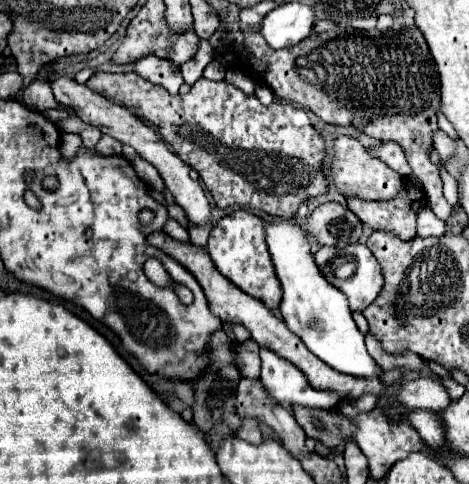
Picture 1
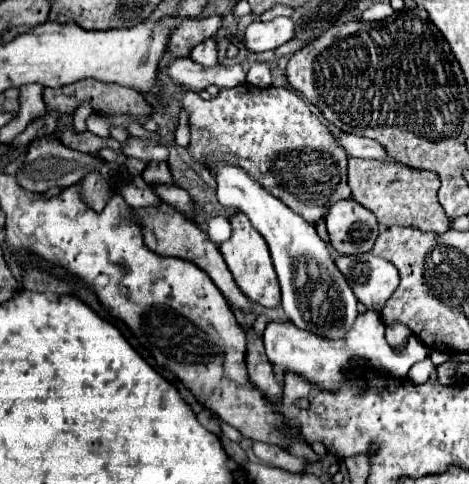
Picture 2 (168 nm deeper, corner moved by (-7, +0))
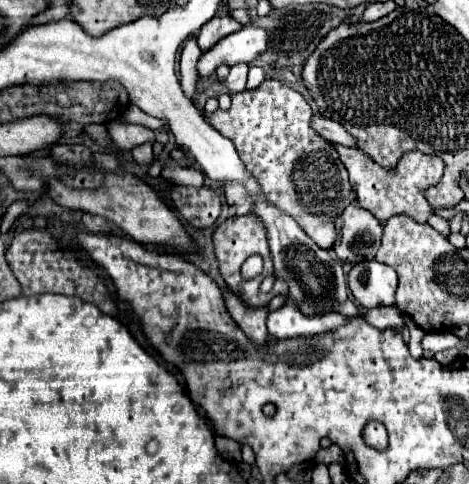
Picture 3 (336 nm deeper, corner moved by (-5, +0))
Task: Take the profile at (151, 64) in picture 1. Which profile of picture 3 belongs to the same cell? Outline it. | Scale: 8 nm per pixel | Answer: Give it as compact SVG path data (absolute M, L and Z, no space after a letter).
M235 64L229 70L229 76L223 80L223 86L229 92L243 92L245 90L245 82L247 82L247 70L249 70L247 64Z

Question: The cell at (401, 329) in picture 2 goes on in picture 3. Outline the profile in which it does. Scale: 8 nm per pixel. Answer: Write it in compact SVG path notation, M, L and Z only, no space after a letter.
M385 306L385 308L375 308L375 310L367 310L367 320L371 326L379 328L379 330L387 330L387 328L393 328L393 330L399 330L405 326L405 320L401 316L399 310L395 310L393 306Z

